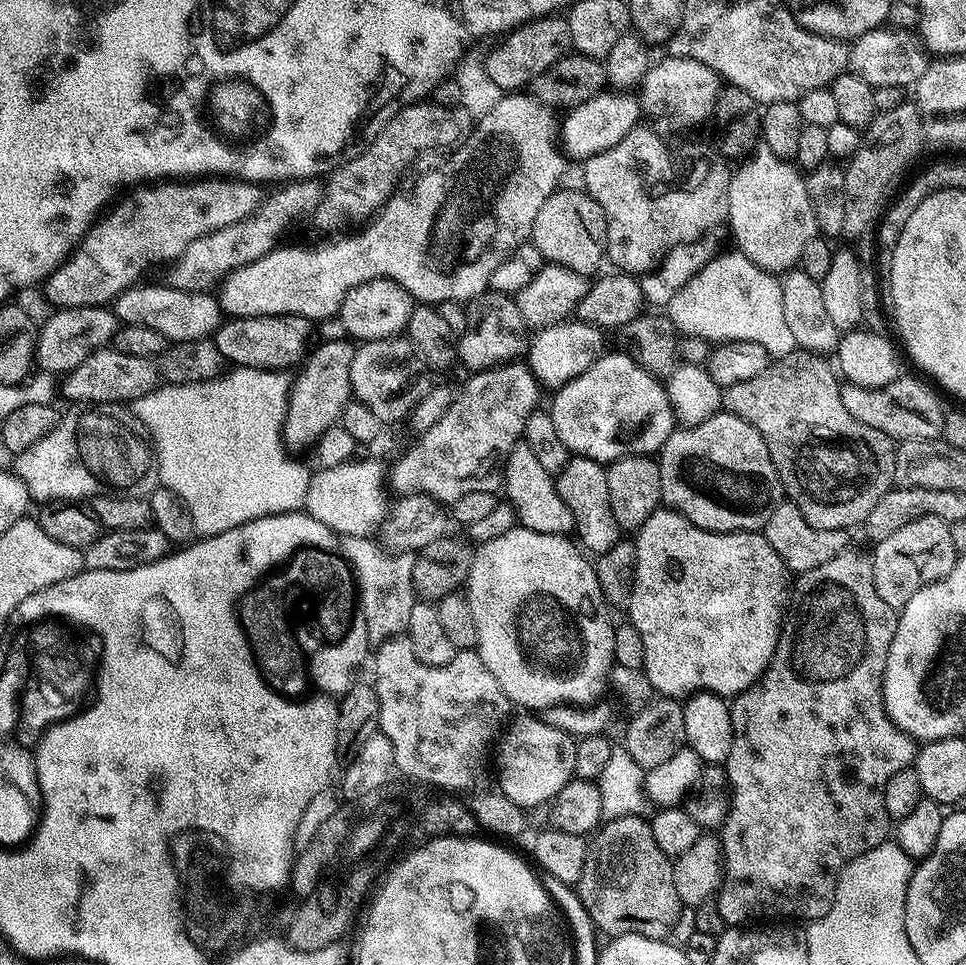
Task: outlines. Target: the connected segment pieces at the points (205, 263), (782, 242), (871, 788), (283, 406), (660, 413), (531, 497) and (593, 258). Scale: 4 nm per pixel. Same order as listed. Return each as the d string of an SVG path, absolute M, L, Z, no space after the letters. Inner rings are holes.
M319 179L293 180L285 183L272 197L265 199L252 215L240 224L211 232L208 236L195 240L171 267L171 287L187 292L202 292L219 285L225 276L234 270L245 268L250 262L258 262L281 243L280 240L299 220L320 211L325 185Z
M763 146L757 148L756 153L753 151L737 163L740 165L735 165L728 191L726 224L732 227L735 247L750 258L754 266L773 274L783 274L799 265L806 242L817 239L816 219L801 169L792 160L783 160L774 154L774 150Z
M845 550L838 553L830 562L822 562L809 572L801 572L795 577L790 588L790 615L780 626L778 646L768 663L768 669L757 683L751 684L746 691L731 701L732 741L730 754L722 767L728 774L730 789L730 807L728 817L718 832L724 862L724 879L720 881L720 891L714 902L725 925L744 926L749 922L811 922L820 920L828 913L834 902L836 878L840 871L854 858L874 850L874 846L885 843L890 836L890 821L886 814L884 791L886 782L894 778L903 768L913 767L918 751L917 741L908 736L888 716L884 705L884 671L886 658L890 654L890 642L894 642L894 630L898 619L897 613L882 598L874 586L872 562L867 551L852 552Z
M239 366L228 371L217 376L214 380L198 382L197 384L167 384L165 388L154 390L142 398L131 401L130 404L131 411L146 429L156 449L156 460L160 463L160 484L172 491L188 509L195 531L201 537L217 536L226 530L234 530L234 526L242 526L246 522L257 520L263 516L277 516L280 512L299 512L304 508L304 499L308 490L310 469L308 470L302 461L288 456L289 449L286 447L283 433L284 417L288 413L290 376L288 378L287 375L289 373L284 370L261 370Z
M623 350L599 356L578 378L555 389L550 405L552 421L569 453L591 460L611 462L627 456L652 456L659 453L674 430L674 413L668 401L668 389L651 376Z
M524 443L517 444L515 450L508 456L508 463L504 466L504 482L502 492L507 503L516 510L519 527L529 528L538 534L552 534L567 537L574 529L574 518L570 510L562 502L556 489L553 473L548 472L534 458L534 454Z
M561 187L550 194L546 202L542 202L542 210L538 210L538 218L534 218L530 242L538 246L545 262L566 266L566 270L574 270L574 274L592 278L601 271L600 263L603 265L606 260L606 214L592 196L579 187L576 188Z

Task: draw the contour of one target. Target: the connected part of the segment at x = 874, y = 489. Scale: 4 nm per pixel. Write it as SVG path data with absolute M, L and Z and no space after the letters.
M803 350L773 359L758 378L734 382L734 386L723 389L722 408L750 422L750 426L762 434L783 495L785 492L788 495L785 497L798 506L802 518L806 518L810 526L818 530L852 530L855 524L856 527L863 525L866 514L874 510L878 498L888 491L894 455L891 451L879 452L886 440L878 430L858 422L858 418L850 418L846 406L842 406L841 381L833 365L824 360L827 359L821 353Z

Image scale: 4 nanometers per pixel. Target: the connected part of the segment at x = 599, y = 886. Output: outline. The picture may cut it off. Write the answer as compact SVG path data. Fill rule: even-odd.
M643 815L614 818L608 820L591 837L586 854L586 866L582 866L582 878L578 893L582 906L593 920L595 927L605 937L640 934L642 938L667 941L674 930L681 910L678 890L674 890L673 861L662 854L658 842L654 842L654 830Z

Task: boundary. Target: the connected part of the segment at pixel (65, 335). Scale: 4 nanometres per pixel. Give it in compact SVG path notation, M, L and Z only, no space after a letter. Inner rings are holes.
M108 306L61 308L53 313L44 325L42 323L39 325L34 357L39 371L51 374L72 372L79 364L86 362L90 354L94 354L99 348L109 347L118 327L116 313Z

